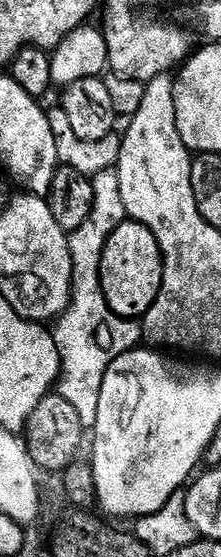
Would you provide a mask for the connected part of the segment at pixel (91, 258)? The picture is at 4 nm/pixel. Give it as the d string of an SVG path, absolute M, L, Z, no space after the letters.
M110 170L94 175L92 181L94 208L90 218L78 229L68 233L73 259L73 294L69 298L68 308L57 317L52 329L61 355L61 377L57 383L57 394L75 406L80 421L87 430L94 429L97 425L99 394L107 370L115 358L124 352L133 351L143 340L141 325L137 320L127 320L109 309L101 285L101 259L105 253L105 244L110 234L127 220L123 194L119 194L119 178L116 171Z

